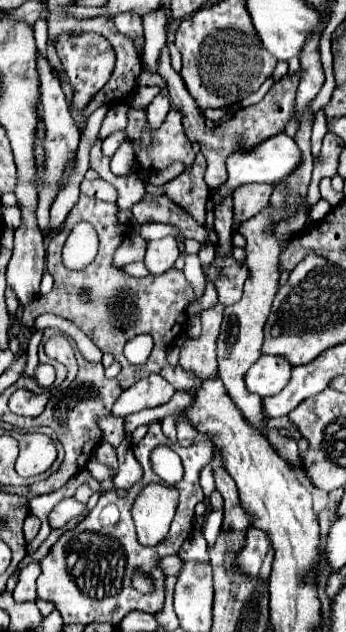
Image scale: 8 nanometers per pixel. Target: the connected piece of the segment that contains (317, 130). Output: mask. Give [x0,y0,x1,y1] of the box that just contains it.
[312,108,326,156]

